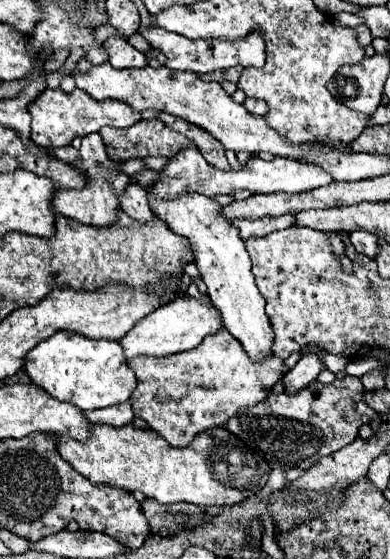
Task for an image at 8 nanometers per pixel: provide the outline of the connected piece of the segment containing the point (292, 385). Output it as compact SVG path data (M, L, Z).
M304 353L300 361L282 379L286 385L286 393L296 393L298 389L304 389L306 385L318 379L322 369L326 367L324 361L318 357L318 353Z

